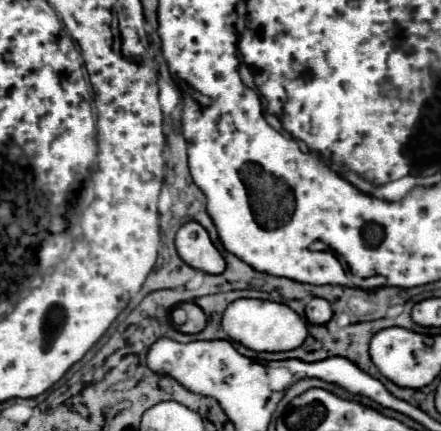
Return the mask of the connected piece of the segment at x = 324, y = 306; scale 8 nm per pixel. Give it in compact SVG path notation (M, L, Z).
M320 297L310 299L310 303L306 305L306 319L312 325L328 323L330 317L332 317L332 307L330 307L330 303L326 299L320 299Z

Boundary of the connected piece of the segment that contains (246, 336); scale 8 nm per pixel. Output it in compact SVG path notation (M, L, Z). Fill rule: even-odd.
M236 299L222 315L222 329L228 337L252 351L290 351L304 343L308 336L307 322L288 305L260 299Z

